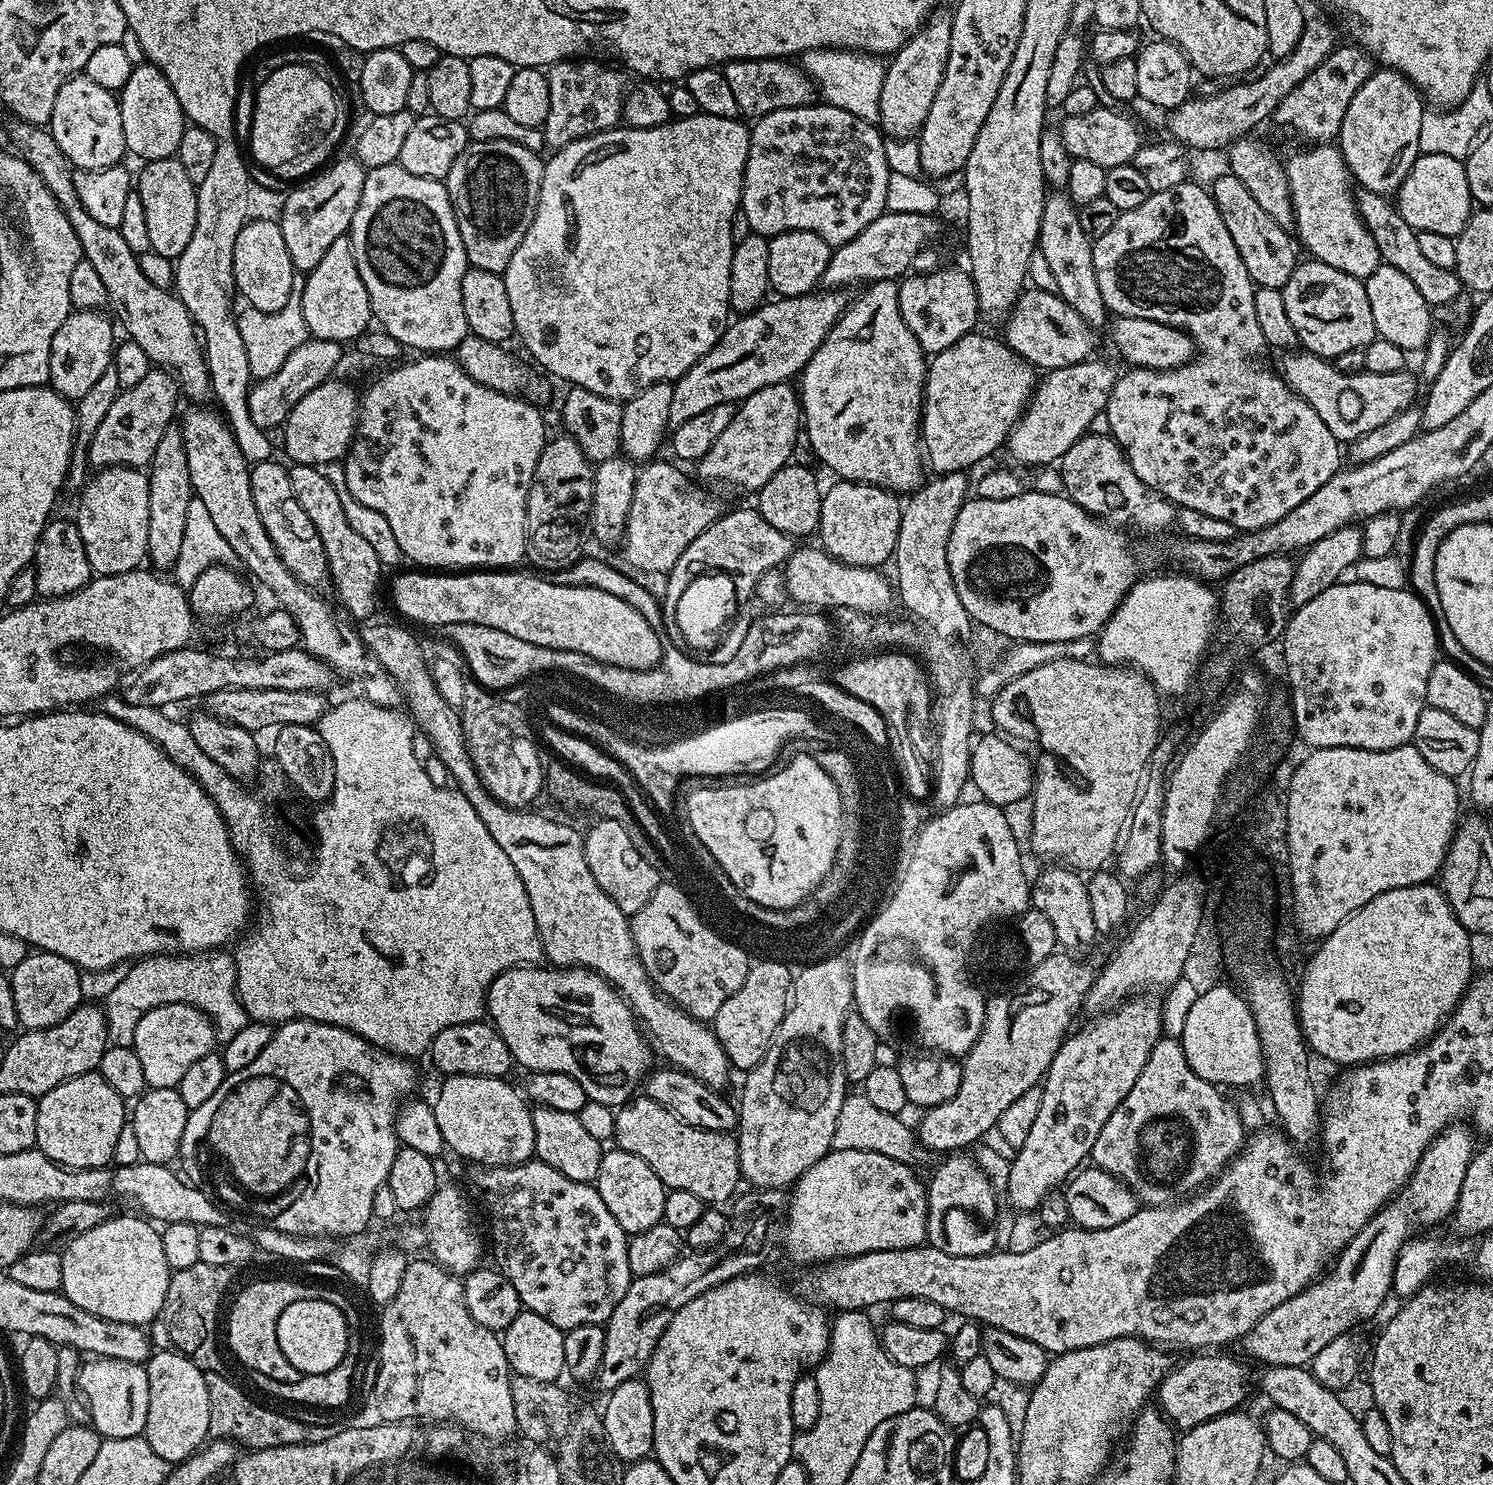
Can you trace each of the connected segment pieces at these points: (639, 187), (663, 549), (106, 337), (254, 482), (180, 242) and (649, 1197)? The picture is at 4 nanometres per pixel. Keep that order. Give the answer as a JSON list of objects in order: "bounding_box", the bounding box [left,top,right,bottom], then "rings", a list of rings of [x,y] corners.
[{"bounding_box":[502,114,751,402],"rings":[[[701,114],[673,118],[667,124],[649,128],[607,128],[555,149],[552,157],[544,160],[542,190],[538,194],[534,222],[530,222],[526,238],[522,238],[518,250],[514,250],[514,258],[510,258],[510,266],[506,266],[502,275],[506,282],[506,295],[510,297],[510,311],[514,313],[516,336],[550,375],[565,380],[565,385],[594,390],[594,394],[602,394],[602,398],[627,402],[631,396],[637,396],[650,386],[679,380],[716,345],[718,338],[722,338],[730,324],[732,223],[740,211],[740,187],[744,185],[751,137],[749,125],[743,119]]]},{"bounding_box":[624,458,726,574],"rings":[[[653,458],[637,471],[634,498],[630,502],[630,514],[624,527],[624,556],[640,572],[666,574],[682,558],[682,550],[702,534],[726,511],[726,505],[716,496],[704,496],[700,488],[688,481],[684,472],[667,464],[661,458]]]},{"bounding_box":[48,310,114,402],"rings":[[[100,310],[91,312],[71,311],[66,322],[58,326],[54,342],[50,342],[50,374],[48,384],[55,392],[73,402],[80,400],[102,378],[102,373],[112,367],[114,339],[112,340],[113,321],[104,317]]]},{"bounding_box":[250,458,330,593],"rings":[[[273,458],[251,465],[250,495],[254,497],[254,506],[258,506],[258,518],[262,518],[262,526],[266,526],[266,534],[270,534],[270,542],[274,542],[274,550],[278,550],[278,556],[282,558],[286,570],[290,570],[290,574],[294,574],[298,582],[302,582],[313,592],[327,593],[330,577],[326,546],[322,546],[322,538],[314,522],[310,522],[310,514],[302,510],[300,497],[294,494],[289,465],[279,464],[278,460]]]},{"bounding_box":[134,158,198,261],"rings":[[[175,158],[149,160],[143,167],[140,176],[138,172],[135,177],[134,191],[142,198],[150,246],[153,252],[175,261],[182,254],[182,250],[186,250],[190,237],[194,235],[194,222],[198,218],[197,185],[190,182],[186,170],[182,170],[180,161]]]},{"bounding_box":[594,1147,664,1234],"rings":[[[617,1147],[605,1151],[594,1186],[602,1202],[606,1202],[606,1210],[610,1210],[614,1218],[618,1218],[618,1226],[622,1226],[626,1233],[635,1234],[650,1230],[650,1226],[661,1223],[664,1219],[664,1183],[658,1178],[658,1174],[654,1174],[654,1170],[650,1170],[650,1166],[646,1166],[646,1162],[642,1162],[642,1158],[638,1158],[638,1154],[630,1154]]]}]

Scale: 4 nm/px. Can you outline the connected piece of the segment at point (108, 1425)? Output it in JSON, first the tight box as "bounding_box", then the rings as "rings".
{"bounding_box":[78,1358,150,1440],"rings":[[[103,1358],[89,1359],[81,1363],[78,1392],[88,1406],[91,1427],[95,1428],[101,1437],[113,1440],[143,1433],[150,1398],[148,1370],[145,1365]]]}

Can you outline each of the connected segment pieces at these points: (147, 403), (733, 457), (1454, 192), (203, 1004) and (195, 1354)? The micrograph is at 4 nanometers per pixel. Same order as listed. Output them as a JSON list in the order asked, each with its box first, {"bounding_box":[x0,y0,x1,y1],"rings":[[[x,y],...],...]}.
[{"bounding_box":[88,370,182,469],"rings":[[[153,370],[138,382],[138,386],[123,389],[114,406],[102,418],[102,426],[94,434],[88,447],[88,463],[93,469],[139,468],[151,465],[154,450],[166,434],[168,425],[173,423],[176,412],[176,399],[182,393],[175,376],[167,370]]]},{"bounding_box":[695,382,802,493],"rings":[[[788,382],[766,386],[739,401],[730,426],[722,430],[718,442],[714,442],[714,446],[710,446],[707,454],[695,465],[696,472],[712,484],[729,484],[730,487],[741,488],[744,492],[759,493],[760,488],[766,486],[766,482],[770,482],[770,478],[774,478],[774,474],[778,474],[778,470],[782,470],[791,461],[794,438],[801,429],[802,409],[797,389]]]},{"bounding_box":[1394,154,1474,237],"rings":[[[1421,154],[1410,166],[1410,174],[1394,193],[1397,210],[1417,232],[1433,232],[1457,237],[1472,217],[1474,201],[1470,194],[1470,182],[1466,182],[1464,160],[1443,154]]]},{"bounding_box":[102,950,250,1047],"rings":[[[205,950],[199,954],[153,954],[131,965],[123,979],[102,1001],[109,1045],[132,1047],[134,1030],[142,1017],[158,1006],[189,1004],[202,1010],[216,1027],[216,1039],[226,1042],[250,1023],[236,993],[236,962],[224,950]]]},{"bounding_box":[150,1263,234,1373],"rings":[[[202,1263],[186,1266],[186,1270],[173,1271],[168,1278],[168,1289],[166,1298],[162,1302],[162,1310],[158,1310],[158,1314],[152,1319],[150,1325],[153,1345],[157,1349],[177,1352],[190,1358],[190,1362],[194,1362],[194,1366],[198,1366],[203,1373],[217,1371],[221,1365],[220,1356],[216,1353],[216,1319],[219,1316],[221,1319],[220,1303],[224,1300],[224,1291],[232,1284],[232,1276],[234,1276],[234,1272],[231,1268]]]}]

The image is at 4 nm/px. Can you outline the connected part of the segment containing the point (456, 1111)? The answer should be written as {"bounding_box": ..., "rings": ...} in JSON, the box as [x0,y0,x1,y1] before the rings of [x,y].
{"bounding_box":[432,1076,536,1168],"rings":[[[444,1076],[441,1081],[432,1113],[436,1115],[438,1130],[442,1130],[444,1143],[451,1151],[453,1148],[462,1159],[473,1160],[473,1165],[486,1168],[509,1168],[533,1159],[536,1147],[532,1108],[517,1085],[516,1089],[499,1076]]]}

